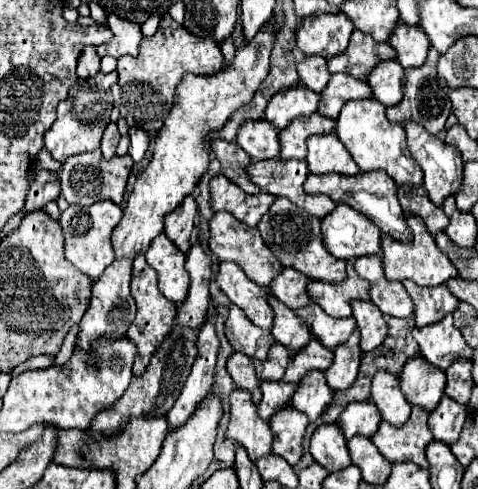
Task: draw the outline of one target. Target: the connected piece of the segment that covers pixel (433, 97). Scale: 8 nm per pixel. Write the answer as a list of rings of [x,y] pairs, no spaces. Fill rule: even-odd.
[[[430,48],[430,54],[428,54],[428,60],[426,60],[424,66],[414,68],[414,70],[406,70],[406,86],[404,86],[402,102],[396,104],[396,106],[390,106],[386,110],[386,116],[390,118],[390,122],[404,124],[408,120],[414,120],[414,122],[422,124],[430,134],[438,134],[438,132],[444,130],[446,118],[452,110],[452,104],[450,104],[450,98],[448,98],[450,88],[446,86],[446,80],[436,76],[438,58],[440,58],[440,54],[434,48]]]

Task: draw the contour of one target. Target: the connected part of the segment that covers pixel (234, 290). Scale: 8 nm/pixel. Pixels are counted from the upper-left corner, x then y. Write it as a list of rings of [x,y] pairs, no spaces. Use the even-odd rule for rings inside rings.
[[[220,262],[216,282],[232,300],[232,304],[240,306],[256,326],[272,330],[274,312],[268,304],[270,290],[266,286],[254,284],[234,262]]]

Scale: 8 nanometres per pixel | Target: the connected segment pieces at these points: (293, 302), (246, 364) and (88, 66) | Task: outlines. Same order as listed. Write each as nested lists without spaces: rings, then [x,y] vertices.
[[[284,268],[282,274],[274,278],[270,290],[288,308],[298,310],[298,308],[304,308],[306,304],[310,304],[310,298],[308,298],[308,292],[306,292],[308,282],[310,280],[302,272],[292,270],[292,268]]]
[[[234,352],[228,358],[228,372],[230,372],[234,384],[242,390],[248,390],[252,394],[252,402],[258,404],[260,402],[260,382],[254,372],[254,362],[248,356]]]
[[[86,46],[78,58],[78,76],[80,78],[88,78],[88,76],[96,76],[100,70],[100,58],[96,54],[94,46]]]

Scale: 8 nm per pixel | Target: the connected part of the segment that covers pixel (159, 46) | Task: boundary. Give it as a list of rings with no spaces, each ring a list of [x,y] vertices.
[[[164,16],[158,24],[154,36],[140,42],[138,56],[118,58],[118,82],[112,86],[114,106],[120,106],[120,114],[128,120],[128,126],[138,126],[146,132],[156,132],[162,128],[168,116],[176,86],[186,72],[194,74],[216,74],[224,66],[220,46],[212,38],[200,38],[190,34],[184,26],[176,24],[170,16]]]

